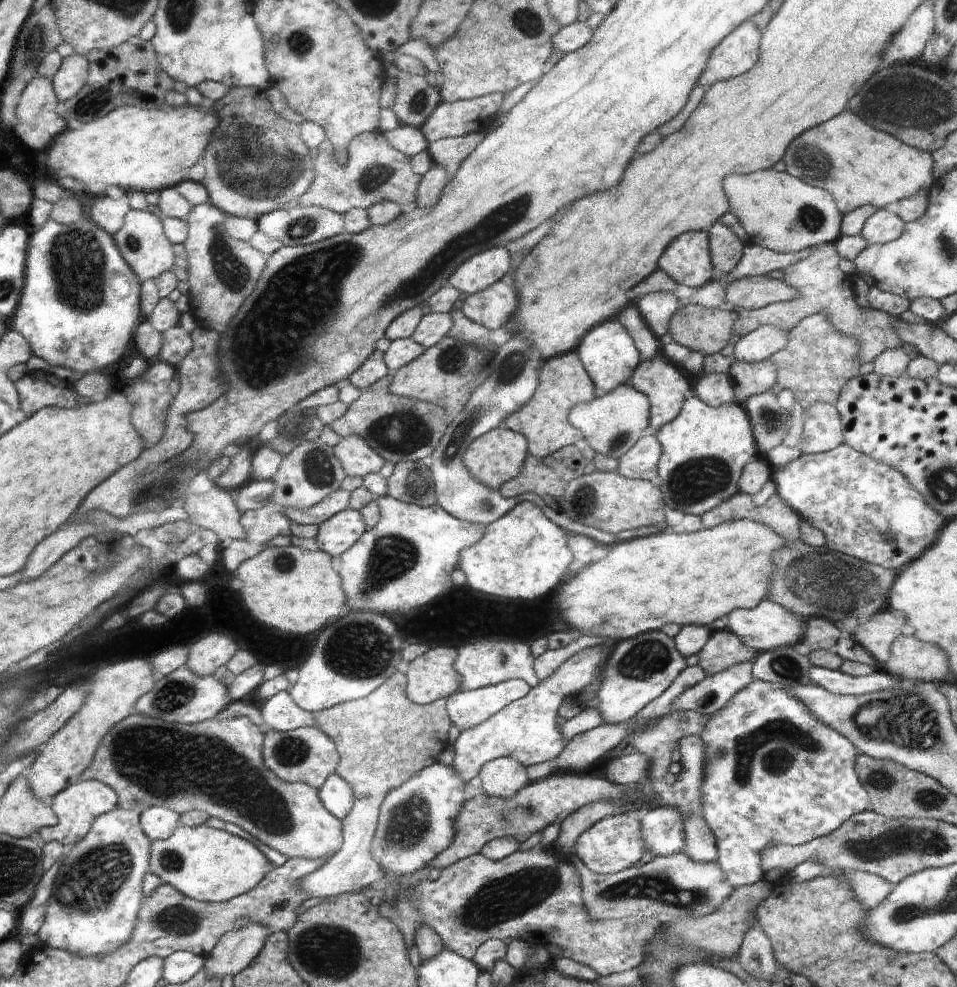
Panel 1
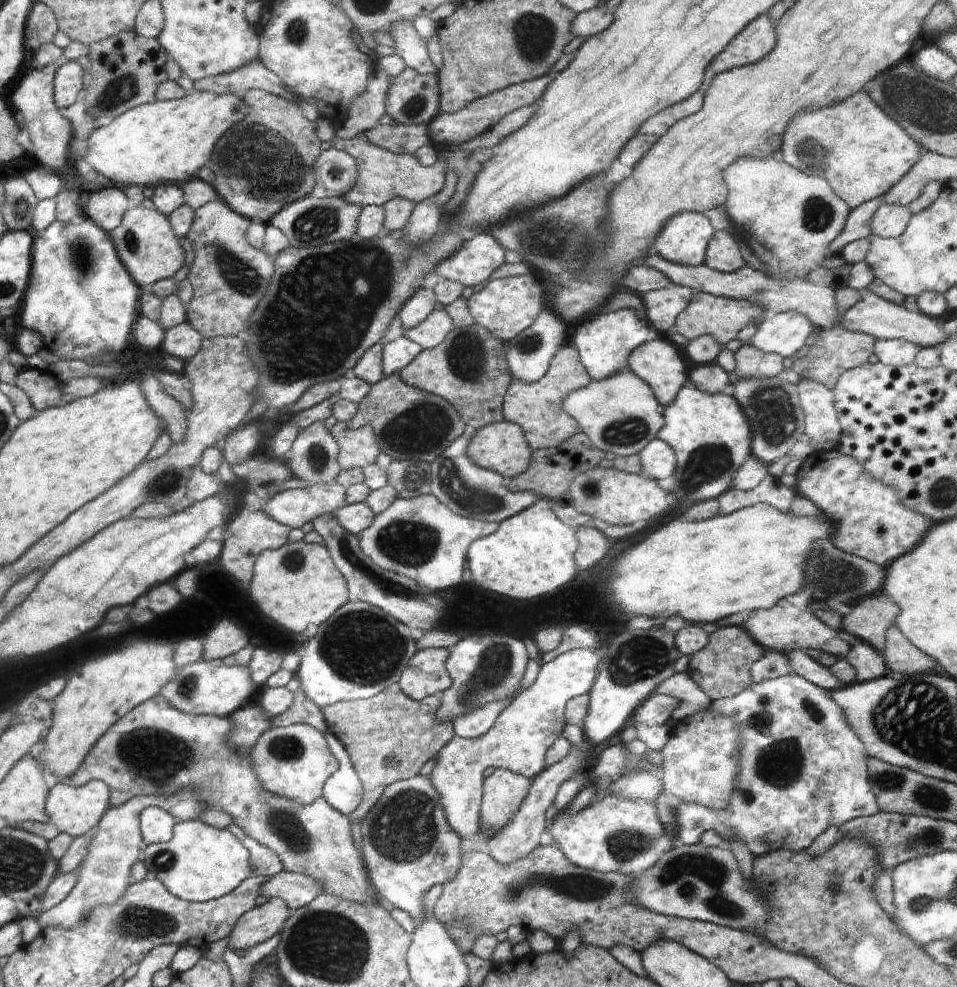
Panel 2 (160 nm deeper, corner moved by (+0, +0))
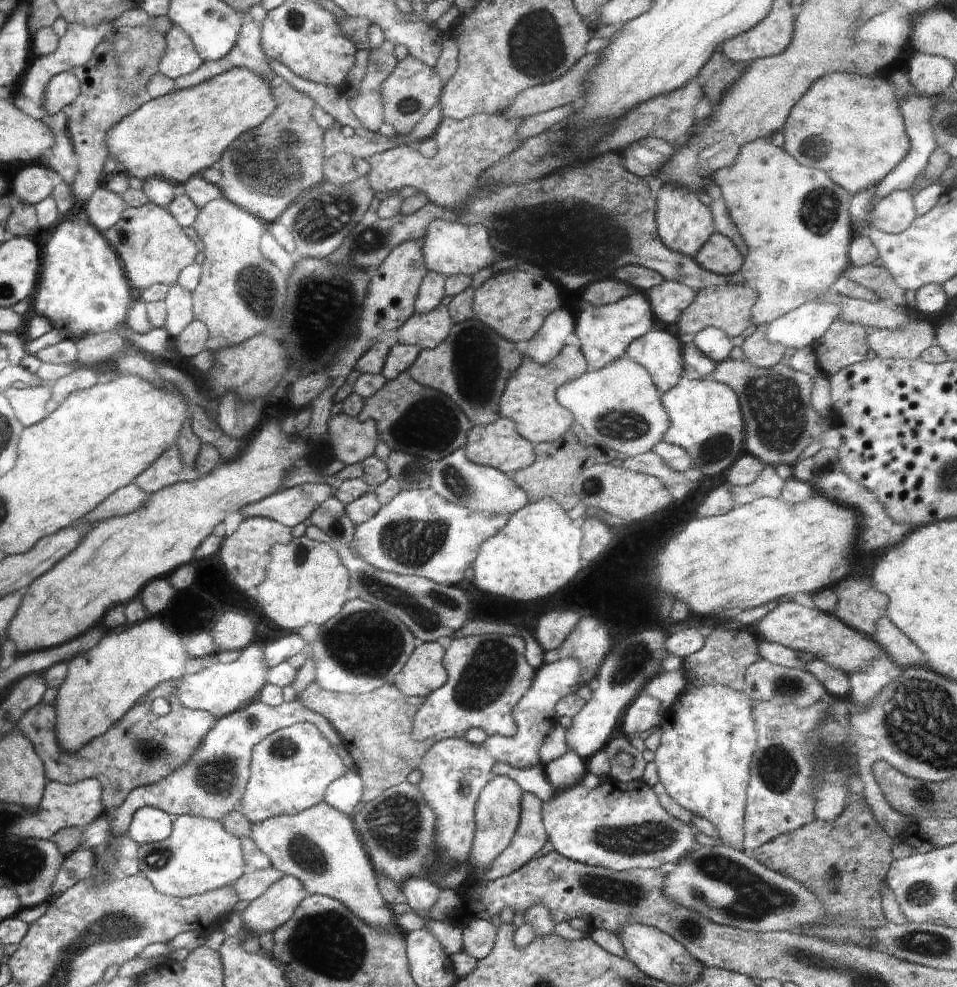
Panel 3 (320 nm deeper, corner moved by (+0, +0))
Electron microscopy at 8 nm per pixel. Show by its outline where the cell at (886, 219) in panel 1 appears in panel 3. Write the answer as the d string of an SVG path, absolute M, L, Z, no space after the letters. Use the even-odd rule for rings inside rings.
M893 190L874 206L872 226L887 233L906 230L916 218L914 196L907 190Z

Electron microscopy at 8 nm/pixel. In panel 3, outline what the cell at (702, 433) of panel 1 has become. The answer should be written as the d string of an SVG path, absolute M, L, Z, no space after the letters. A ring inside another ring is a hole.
M682 377L669 391L661 395L661 403L670 419L670 426L664 433L663 440L667 443L682 447L690 453L692 468L700 468L706 476L724 474L736 459L745 452L745 428L742 411L736 393L722 381L715 381L708 377L703 379L687 379Z

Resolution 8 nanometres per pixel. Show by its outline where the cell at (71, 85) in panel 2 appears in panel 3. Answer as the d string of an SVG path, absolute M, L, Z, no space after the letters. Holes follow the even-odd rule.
M72 72L58 73L46 85L43 94L43 110L52 116L70 104L80 93L81 88L76 75Z

